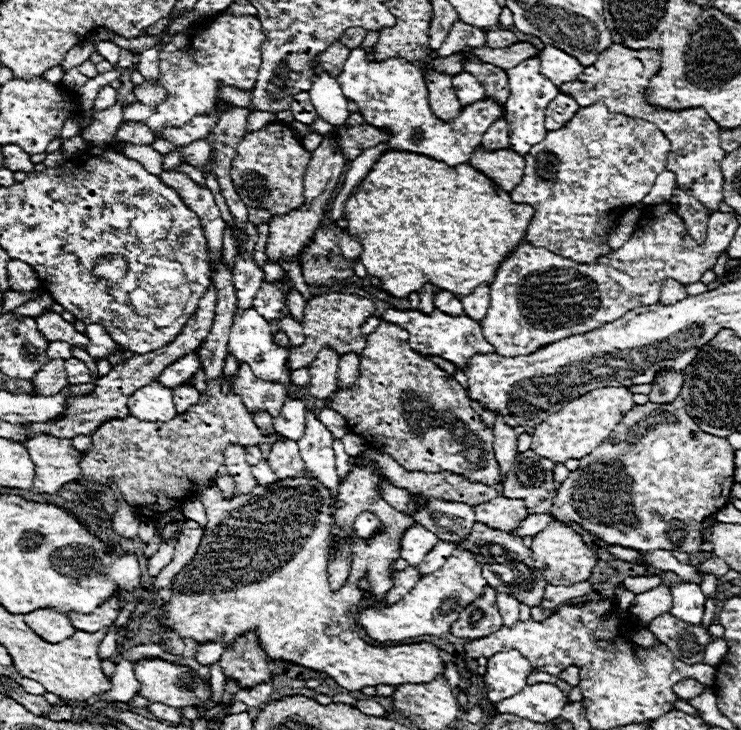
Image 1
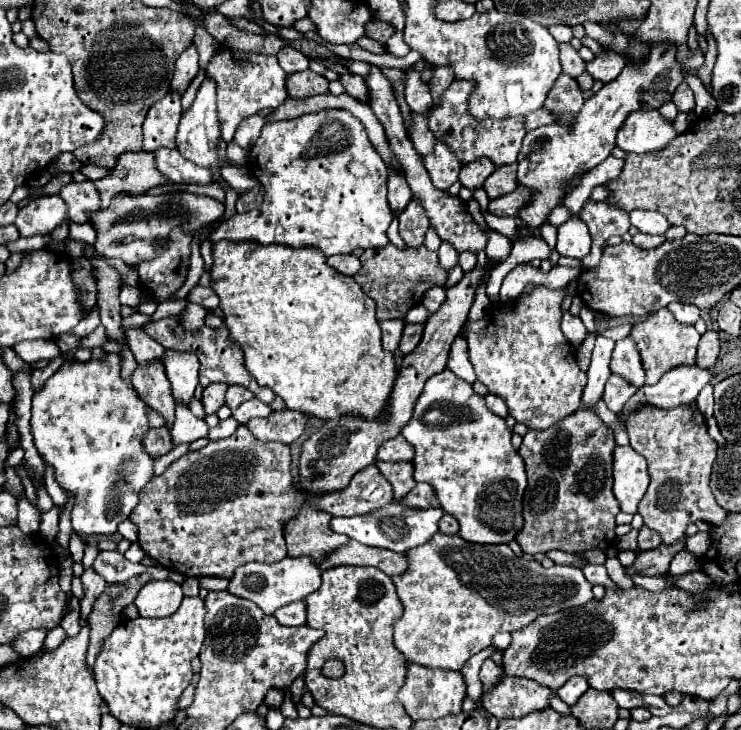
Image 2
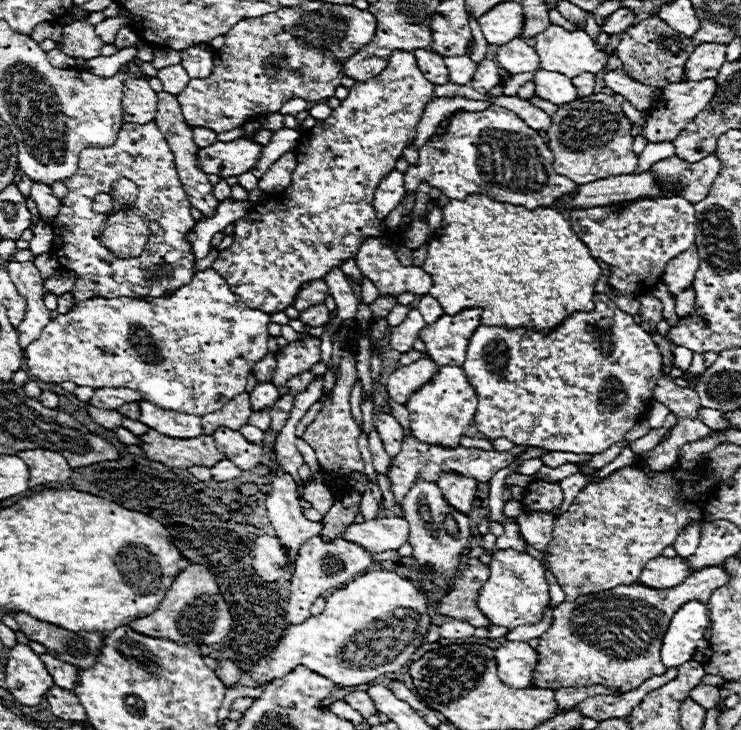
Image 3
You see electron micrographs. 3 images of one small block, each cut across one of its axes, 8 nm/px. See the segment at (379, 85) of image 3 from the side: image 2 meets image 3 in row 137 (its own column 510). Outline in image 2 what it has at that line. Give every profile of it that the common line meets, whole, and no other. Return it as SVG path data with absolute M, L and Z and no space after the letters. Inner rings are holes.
M536 286L530 296L504 302L504 306L492 312L488 318L466 328L468 354L476 378L490 390L490 394L496 394L506 402L508 414L516 418L516 422L536 430L546 430L562 418L574 414L580 408L580 396L586 386L586 374L578 368L574 350L560 330L562 298L564 288L550 290L546 286Z

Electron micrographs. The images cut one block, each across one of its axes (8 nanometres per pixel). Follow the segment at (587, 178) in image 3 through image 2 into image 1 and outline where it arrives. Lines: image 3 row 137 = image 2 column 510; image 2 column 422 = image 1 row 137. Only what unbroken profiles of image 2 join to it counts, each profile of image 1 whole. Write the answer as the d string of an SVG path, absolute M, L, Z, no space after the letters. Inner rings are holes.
M602 102L580 108L564 128L548 130L544 140L530 148L530 152L524 156L524 178L518 188L510 192L510 196L518 204L530 204L536 208L534 220L526 232L526 240L558 256L566 256L582 264L592 264L598 260L598 256L610 252L606 234L616 224L616 218L626 208L642 202L642 198L652 190L656 176L666 170L668 152L670 142L656 124L624 114L614 114Z

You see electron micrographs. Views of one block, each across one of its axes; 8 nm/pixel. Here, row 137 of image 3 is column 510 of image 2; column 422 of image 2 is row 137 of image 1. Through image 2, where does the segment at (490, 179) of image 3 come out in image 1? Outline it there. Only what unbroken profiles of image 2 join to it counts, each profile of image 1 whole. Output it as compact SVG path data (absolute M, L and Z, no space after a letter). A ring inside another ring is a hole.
M354 48L352 54L346 60L346 66L342 74L338 76L338 84L348 100L354 100L362 112L362 118L366 124L372 124L380 130L390 132L390 140L378 144L378 148L368 148L350 164L350 172L344 174L344 184L330 206L330 218L340 220L342 218L342 204L348 200L350 190L366 178L366 174L372 170L376 160L388 152L388 150L402 150L412 154L422 154L434 160L442 160L448 166L466 164L480 146L482 134L500 118L504 116L504 108L496 104L492 98L482 98L474 104L462 106L462 112L452 122L440 120L430 104L428 104L428 90L422 76L422 70L414 66L408 60L402 58L390 58L386 62L368 62L366 52L362 48Z

